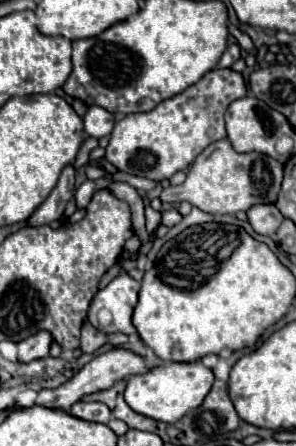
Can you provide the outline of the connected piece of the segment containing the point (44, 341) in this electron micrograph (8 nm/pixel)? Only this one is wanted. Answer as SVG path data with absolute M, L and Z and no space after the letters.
M38 331L34 335L30 335L28 339L24 341L18 341L16 347L18 347L18 361L20 363L30 363L34 359L42 359L48 355L48 349L50 349L50 333L48 331Z

